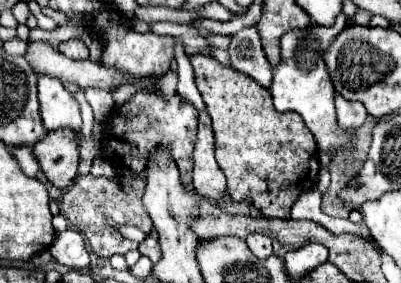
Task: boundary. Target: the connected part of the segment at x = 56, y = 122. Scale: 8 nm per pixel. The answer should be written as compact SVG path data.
M40 78L38 80L38 98L40 98L40 116L44 118L44 126L48 130L72 128L80 132L80 104L70 90L56 78Z

